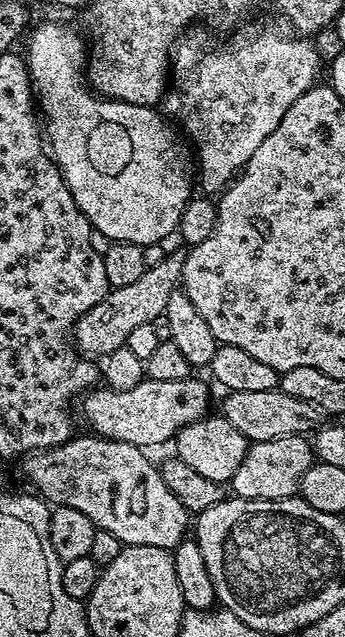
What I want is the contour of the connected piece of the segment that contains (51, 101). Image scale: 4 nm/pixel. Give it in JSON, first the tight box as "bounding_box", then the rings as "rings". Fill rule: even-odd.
{"bounding_box":[27,23,194,248],"rings":[[[44,23],[41,27],[34,27],[31,28],[32,36],[31,31],[27,36],[28,76],[34,84],[39,114],[46,124],[46,143],[50,154],[64,174],[64,180],[78,209],[82,209],[93,232],[100,234],[101,231],[105,240],[137,243],[143,248],[151,243],[164,243],[167,235],[179,228],[182,209],[186,209],[189,199],[194,195],[194,163],[181,132],[167,118],[160,119],[159,110],[130,105],[117,99],[106,99],[89,89],[82,74],[86,49],[85,46],[83,49],[77,35],[70,28],[63,27],[60,23]],[[64,135],[88,135],[88,140],[67,143]]]}

